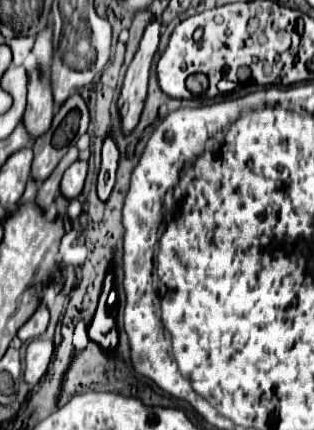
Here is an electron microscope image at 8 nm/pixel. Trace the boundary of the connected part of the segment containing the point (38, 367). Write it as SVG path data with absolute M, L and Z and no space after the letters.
M33 339L25 355L25 381L35 387L45 375L51 357L55 353L55 343L51 339Z

